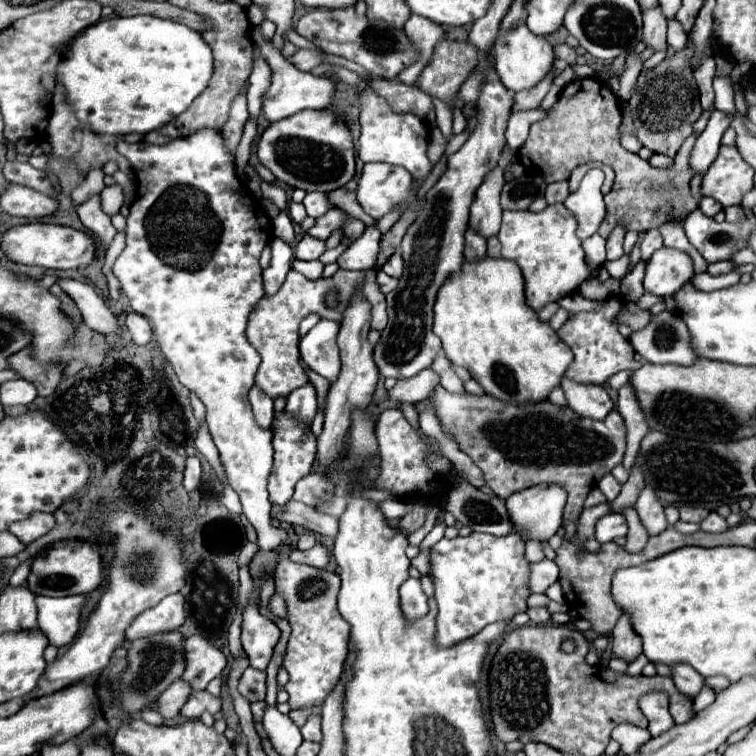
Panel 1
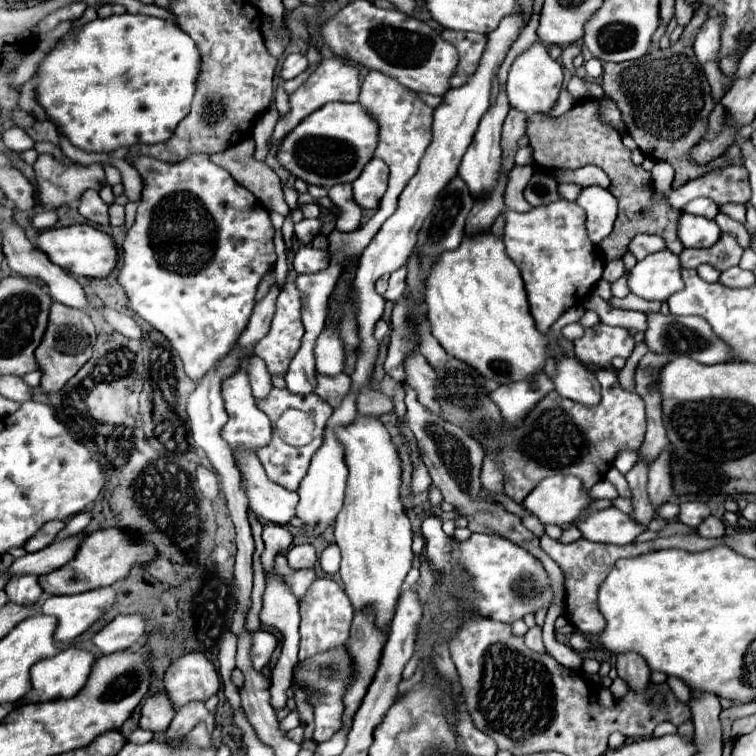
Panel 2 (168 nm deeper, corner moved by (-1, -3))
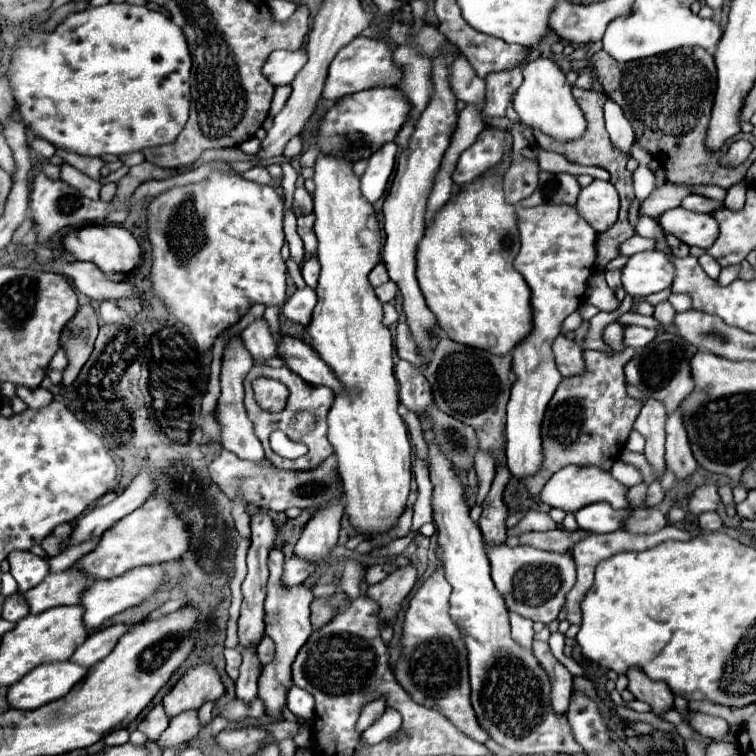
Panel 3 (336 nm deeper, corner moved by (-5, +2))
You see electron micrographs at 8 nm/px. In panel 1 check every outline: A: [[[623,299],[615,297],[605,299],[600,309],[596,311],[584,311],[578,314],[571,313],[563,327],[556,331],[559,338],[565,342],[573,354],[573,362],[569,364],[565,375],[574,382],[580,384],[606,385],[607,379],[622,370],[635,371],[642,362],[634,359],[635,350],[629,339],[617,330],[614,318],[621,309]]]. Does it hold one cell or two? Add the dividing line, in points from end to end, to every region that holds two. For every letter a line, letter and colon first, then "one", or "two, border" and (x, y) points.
A: one

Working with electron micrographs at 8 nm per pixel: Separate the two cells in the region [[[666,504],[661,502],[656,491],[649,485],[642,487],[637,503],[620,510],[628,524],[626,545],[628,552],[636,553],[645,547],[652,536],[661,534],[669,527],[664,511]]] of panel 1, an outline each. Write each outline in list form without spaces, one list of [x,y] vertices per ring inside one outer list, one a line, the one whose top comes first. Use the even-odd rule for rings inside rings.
[[[649,485],[642,487],[635,504],[639,519],[645,525],[649,537],[661,534],[669,527],[664,511],[666,504],[661,502],[656,491]]]
[[[628,506],[625,509],[621,509],[620,514],[622,514],[622,517],[625,517],[625,521],[628,524],[627,541],[624,547],[628,552],[639,552],[645,547],[650,537],[645,525],[639,519],[636,506]]]

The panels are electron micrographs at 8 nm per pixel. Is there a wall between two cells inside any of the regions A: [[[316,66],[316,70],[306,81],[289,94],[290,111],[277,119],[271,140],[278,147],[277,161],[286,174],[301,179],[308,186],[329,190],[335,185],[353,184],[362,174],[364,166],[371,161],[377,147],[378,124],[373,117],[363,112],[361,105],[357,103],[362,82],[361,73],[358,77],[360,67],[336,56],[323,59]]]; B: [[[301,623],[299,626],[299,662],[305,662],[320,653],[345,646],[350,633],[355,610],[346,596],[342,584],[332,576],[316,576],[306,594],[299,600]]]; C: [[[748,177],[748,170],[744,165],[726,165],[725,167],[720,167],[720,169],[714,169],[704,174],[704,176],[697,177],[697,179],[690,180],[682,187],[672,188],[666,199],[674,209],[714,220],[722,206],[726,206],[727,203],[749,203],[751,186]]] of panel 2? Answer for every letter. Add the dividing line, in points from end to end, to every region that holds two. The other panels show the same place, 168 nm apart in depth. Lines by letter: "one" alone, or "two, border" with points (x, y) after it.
A: two, border (356, 102), (331, 101), (324, 104), (300, 120), (276, 144)
B: one
C: two, border (683, 209), (696, 197), (709, 198), (719, 209)

